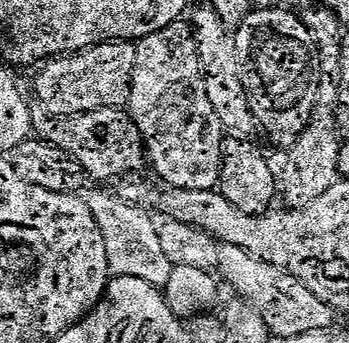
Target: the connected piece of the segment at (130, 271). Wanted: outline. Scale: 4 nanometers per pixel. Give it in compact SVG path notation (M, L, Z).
M112 191L109 192L97 192L94 196L90 195L88 197L89 201L89 209L91 210L91 214L95 214L95 222L99 226L99 230L103 234L103 246L107 246L107 262L109 263L109 271L113 276L130 276L131 278L143 278L143 282L147 282L148 284L152 284L153 287L164 289L166 282L171 278L171 270L175 267L172 262L167 258L167 254L163 254L163 242L159 242L159 228L155 223L153 225L154 217L150 215L150 213L146 212L144 208L136 208L135 206L131 206L127 202L123 202L118 198Z

